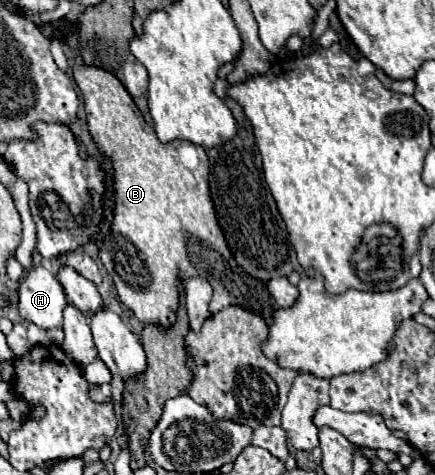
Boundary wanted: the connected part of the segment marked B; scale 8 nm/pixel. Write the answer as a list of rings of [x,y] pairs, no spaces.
[[[75,66],[75,82],[85,98],[89,132],[113,168],[113,222],[99,258],[111,274],[119,300],[143,324],[169,326],[177,310],[177,276],[203,276],[213,286],[209,310],[215,314],[229,304],[259,312],[271,324],[273,300],[267,288],[243,272],[223,240],[209,196],[209,162],[199,145],[189,141],[163,144],[145,122],[125,86],[97,66]]]

